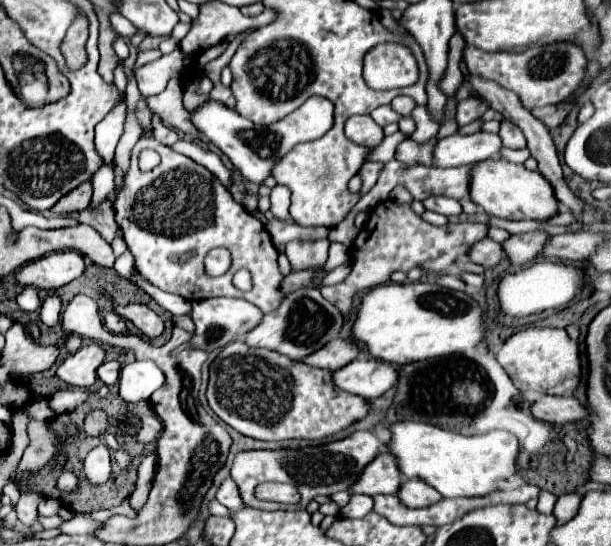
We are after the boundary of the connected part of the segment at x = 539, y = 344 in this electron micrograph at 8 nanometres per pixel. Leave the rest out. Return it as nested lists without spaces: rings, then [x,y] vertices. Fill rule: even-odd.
[[[522,329],[504,341],[502,349],[498,351],[498,363],[504,367],[520,391],[536,391],[540,395],[566,395],[580,385],[580,349],[578,343],[568,337],[566,329]]]

